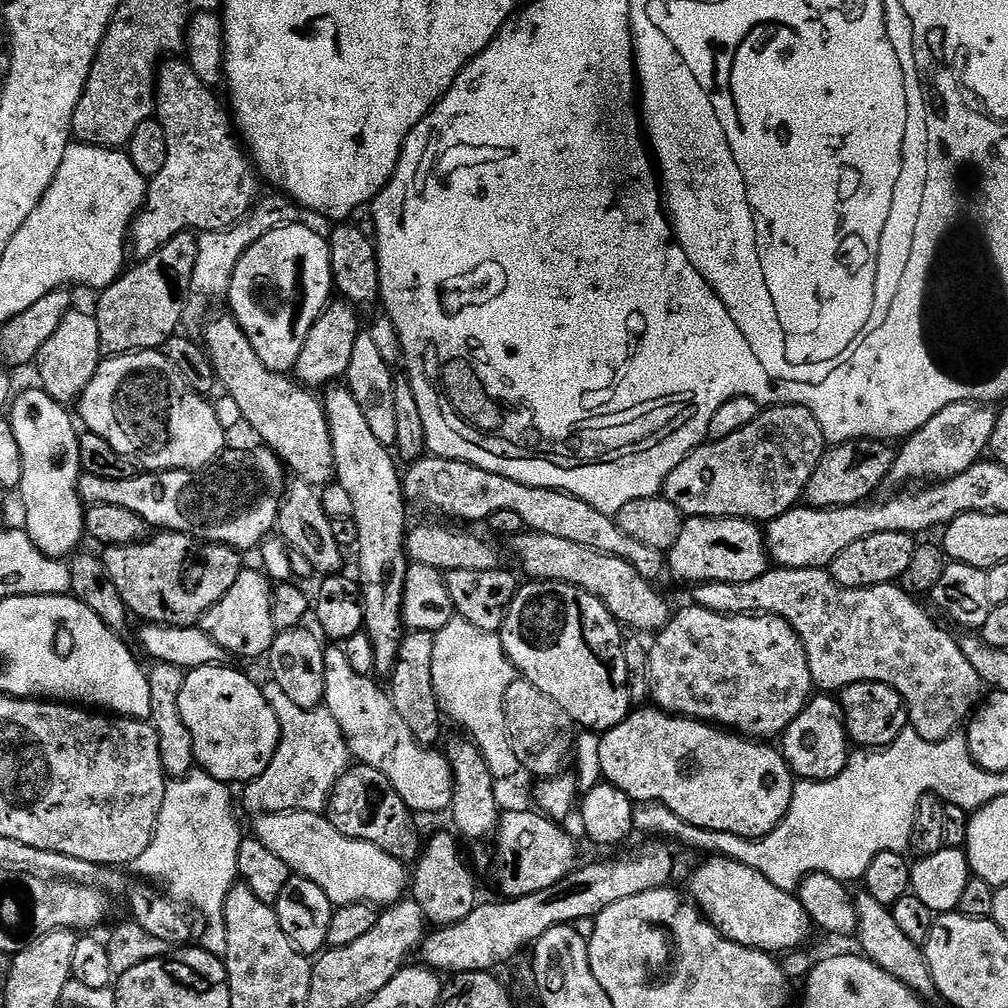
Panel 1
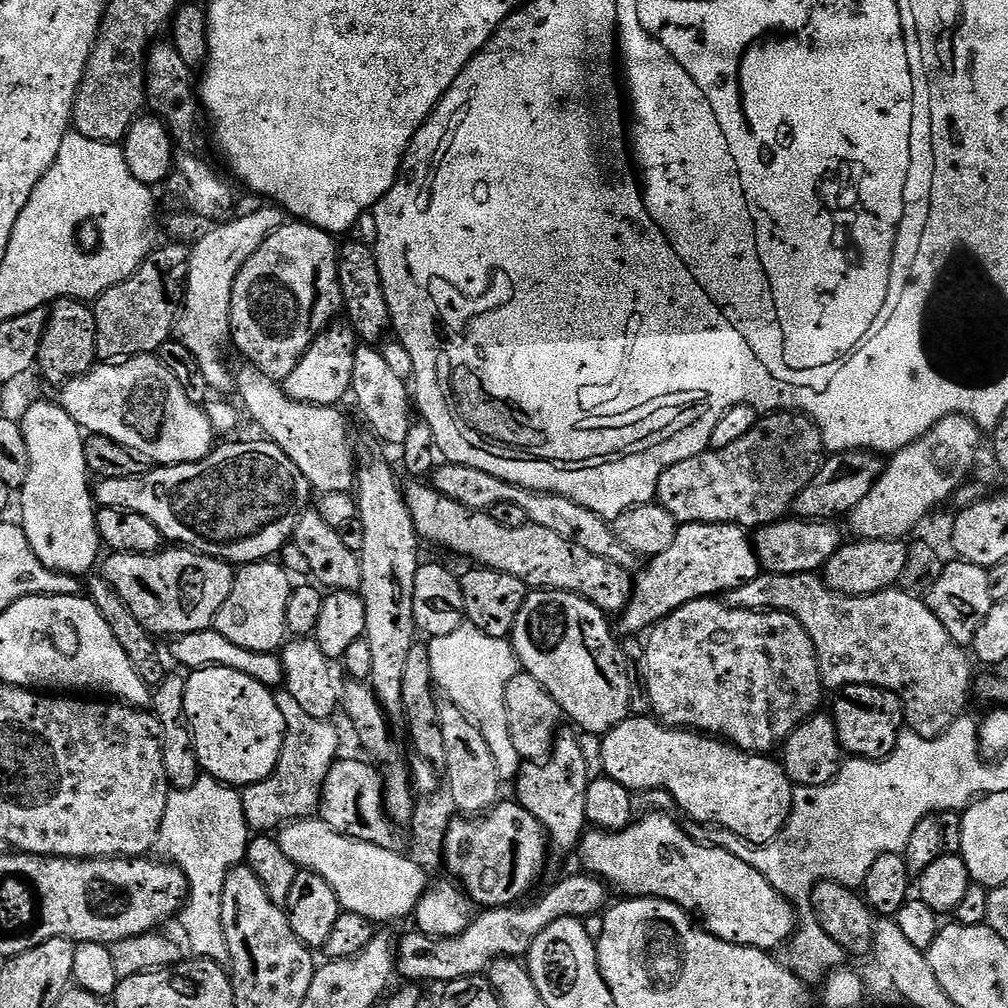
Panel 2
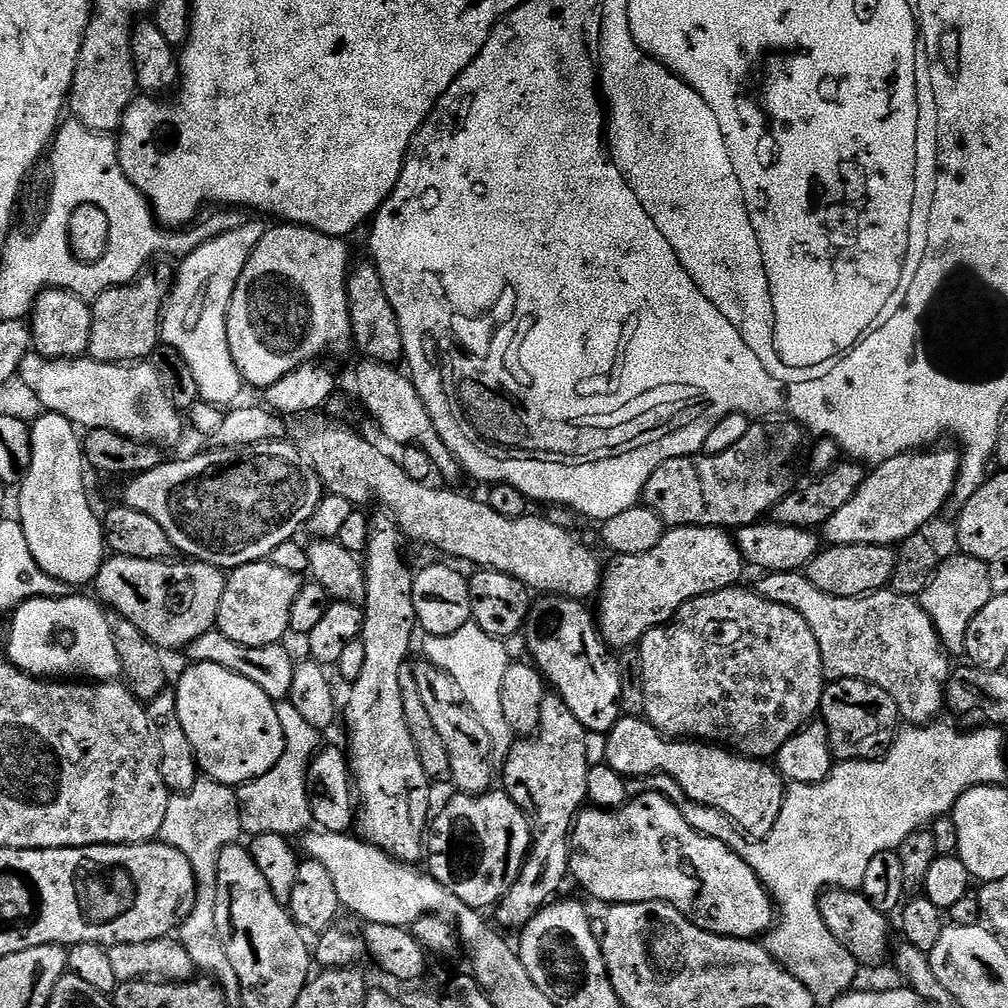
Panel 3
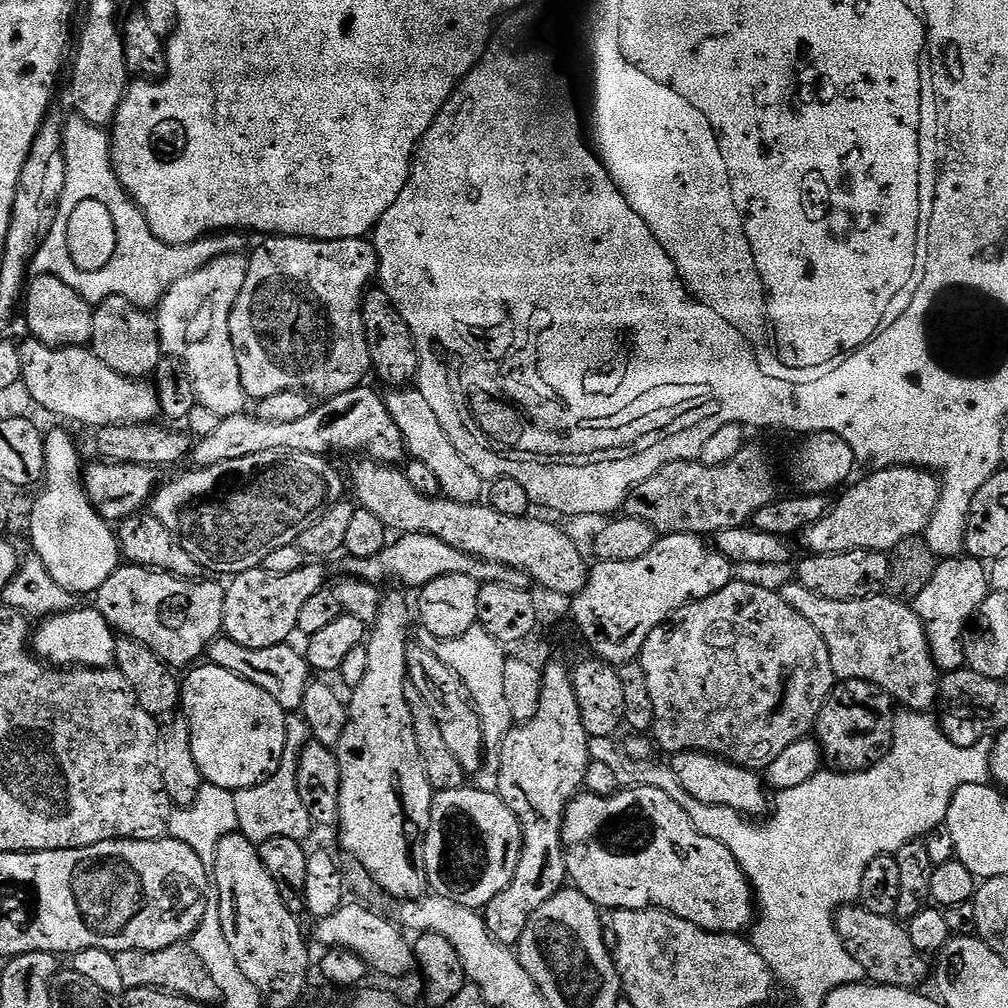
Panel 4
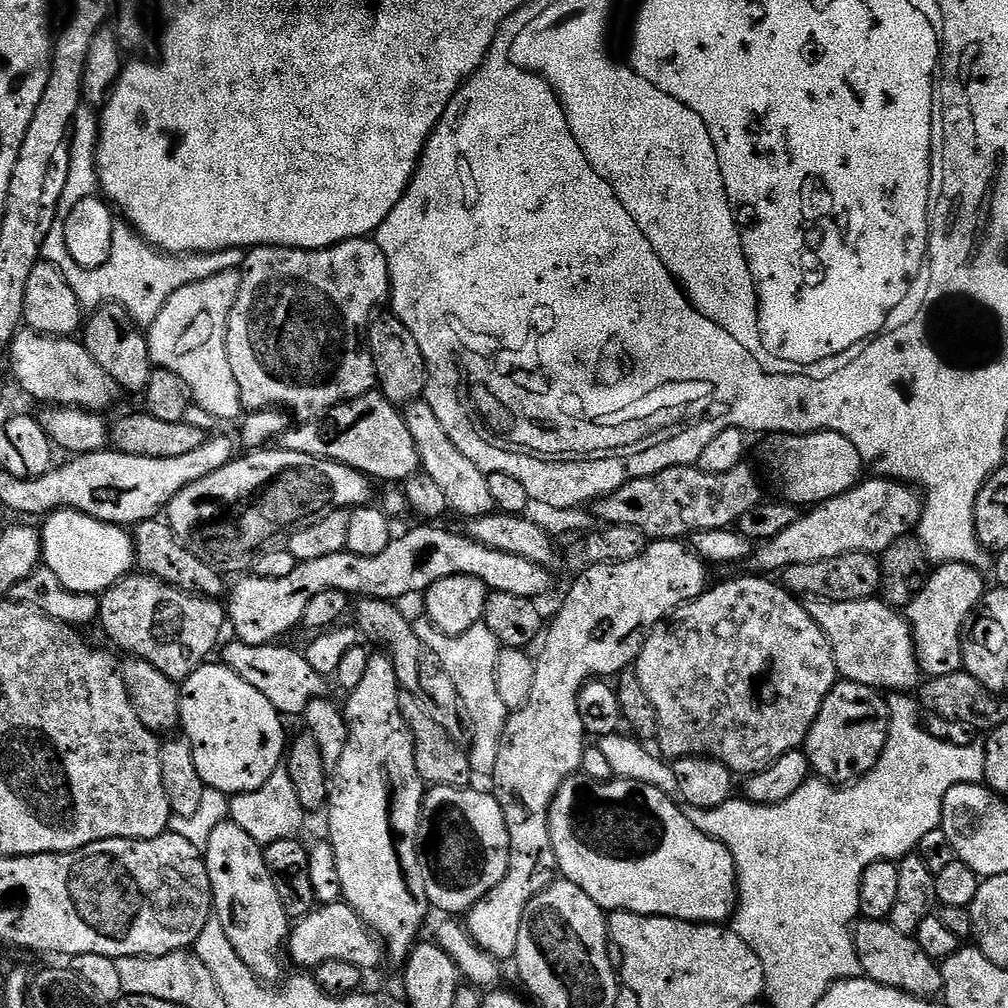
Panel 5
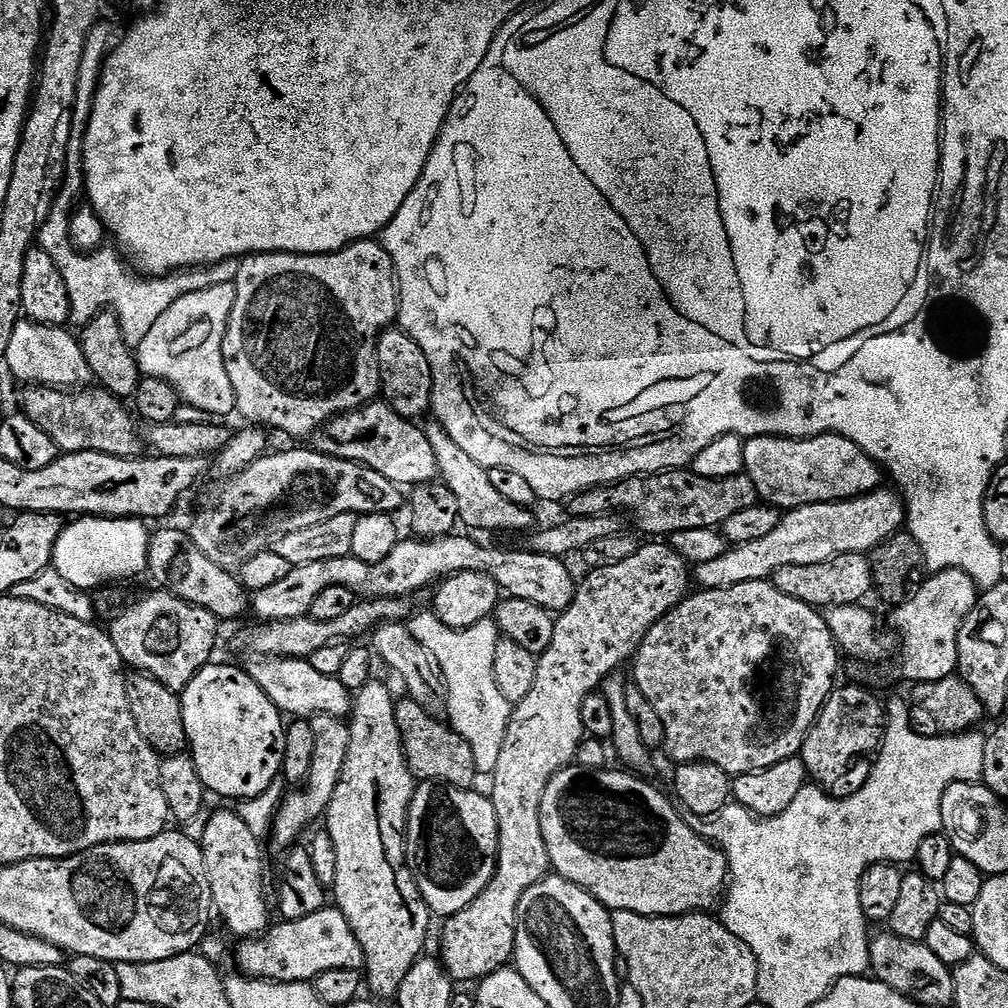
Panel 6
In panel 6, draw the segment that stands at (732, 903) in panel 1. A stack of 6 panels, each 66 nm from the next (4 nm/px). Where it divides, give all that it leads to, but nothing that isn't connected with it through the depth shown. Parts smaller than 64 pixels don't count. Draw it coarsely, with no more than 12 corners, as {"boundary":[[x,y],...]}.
{"boundary":[[569,766],[542,798],[555,875],[612,912],[721,903],[728,860],[658,789]]}

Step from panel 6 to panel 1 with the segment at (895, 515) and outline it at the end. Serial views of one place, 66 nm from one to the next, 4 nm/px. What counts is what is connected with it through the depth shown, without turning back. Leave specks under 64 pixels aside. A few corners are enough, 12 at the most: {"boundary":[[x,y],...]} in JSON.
{"boundary":[[958,402],[899,445],[891,483],[953,480],[989,451],[995,407]]}

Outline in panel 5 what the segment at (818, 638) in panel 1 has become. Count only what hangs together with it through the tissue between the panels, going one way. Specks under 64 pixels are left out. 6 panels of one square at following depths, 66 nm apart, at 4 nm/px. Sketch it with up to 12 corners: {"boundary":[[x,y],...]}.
{"boundary":[[809,599],[843,679],[922,684],[907,619],[883,599]]}

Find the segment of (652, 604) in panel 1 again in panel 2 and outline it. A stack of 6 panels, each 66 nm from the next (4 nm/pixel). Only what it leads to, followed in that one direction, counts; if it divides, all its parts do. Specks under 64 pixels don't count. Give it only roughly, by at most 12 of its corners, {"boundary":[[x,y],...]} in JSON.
{"boundary":[[424,482],[421,541],[619,614],[629,569],[529,523],[498,526]]}

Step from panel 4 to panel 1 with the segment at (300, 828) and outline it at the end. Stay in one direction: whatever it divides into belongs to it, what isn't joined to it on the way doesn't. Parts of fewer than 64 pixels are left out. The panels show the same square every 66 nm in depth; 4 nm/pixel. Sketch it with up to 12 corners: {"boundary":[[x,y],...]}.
{"boundary":[[275,682],[270,766],[243,785],[252,814],[323,813],[350,766],[327,708],[303,709]]}

